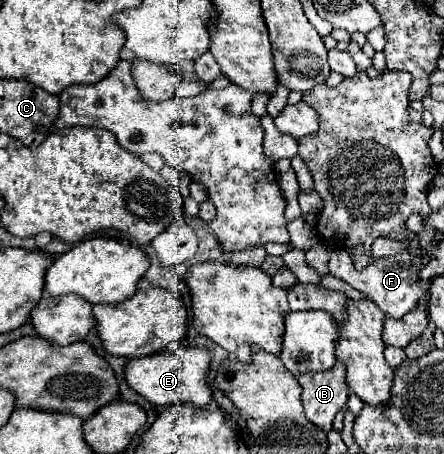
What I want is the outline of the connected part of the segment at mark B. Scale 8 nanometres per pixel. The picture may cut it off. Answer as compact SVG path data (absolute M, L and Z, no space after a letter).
M337 360L335 368L325 372L301 374L299 384L303 388L301 400L307 420L329 432L335 414L347 404L349 398L343 364Z

